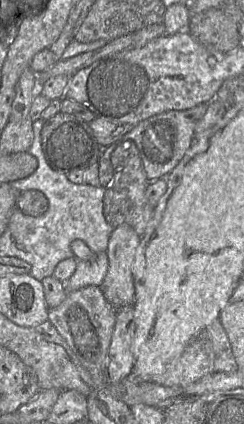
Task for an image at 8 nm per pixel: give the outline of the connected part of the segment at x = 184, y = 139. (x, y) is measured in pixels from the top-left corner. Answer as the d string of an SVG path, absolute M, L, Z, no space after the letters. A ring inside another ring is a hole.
M201 103L187 110L170 110L135 125L133 129L122 138L108 146L101 148L99 159L99 181L100 186L110 187L114 177L114 169L111 157L113 152L124 142L132 141L138 148L140 158L149 181L166 178L167 175L178 165L185 156L193 142L193 135L199 121L204 117L208 108L208 103Z

